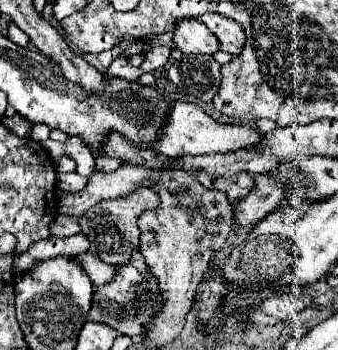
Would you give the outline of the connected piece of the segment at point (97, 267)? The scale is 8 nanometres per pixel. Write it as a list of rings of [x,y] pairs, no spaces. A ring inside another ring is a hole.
[[[83,253],[83,255],[79,255],[79,261],[83,263],[83,269],[87,271],[87,275],[91,277],[91,281],[93,281],[93,289],[103,287],[103,285],[109,283],[109,281],[113,279],[113,275],[117,273],[116,268],[113,267],[113,265],[103,263],[101,259],[97,259],[97,257],[91,255],[91,253]]]

